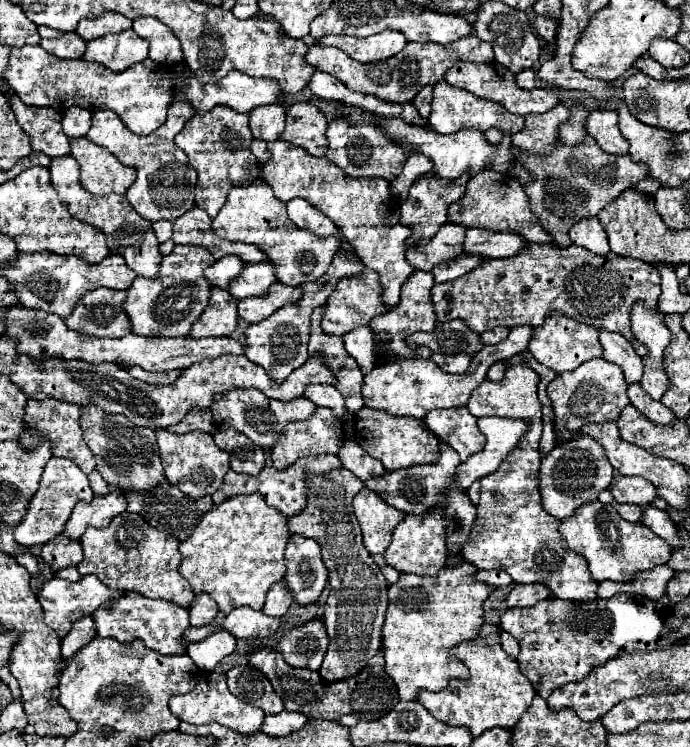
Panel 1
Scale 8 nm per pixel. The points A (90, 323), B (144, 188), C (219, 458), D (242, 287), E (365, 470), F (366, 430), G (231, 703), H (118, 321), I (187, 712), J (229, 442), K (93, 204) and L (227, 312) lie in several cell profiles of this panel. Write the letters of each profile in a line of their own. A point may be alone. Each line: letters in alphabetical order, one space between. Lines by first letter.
A H
B
C
D
E
F
G I
J
K
L

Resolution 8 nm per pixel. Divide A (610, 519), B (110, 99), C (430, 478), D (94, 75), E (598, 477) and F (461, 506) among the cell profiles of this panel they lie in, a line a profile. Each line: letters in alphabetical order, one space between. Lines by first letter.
A
B D
C F
E

